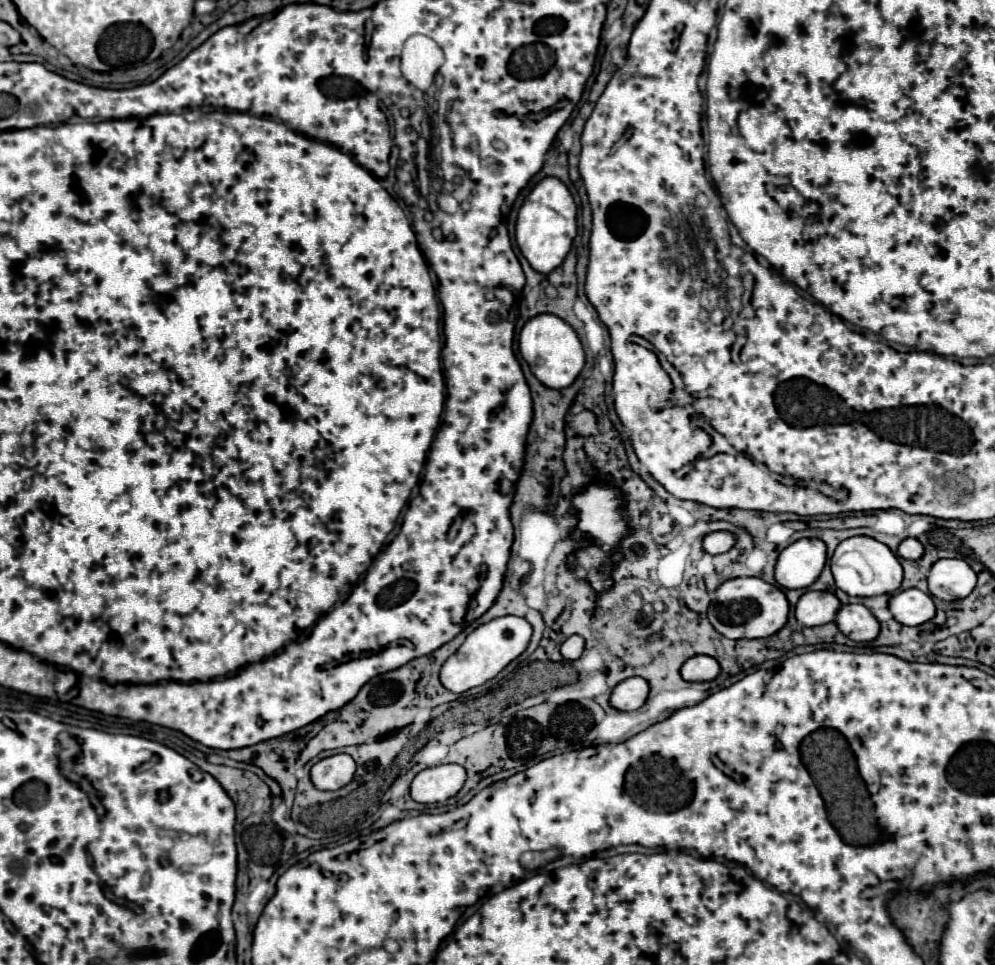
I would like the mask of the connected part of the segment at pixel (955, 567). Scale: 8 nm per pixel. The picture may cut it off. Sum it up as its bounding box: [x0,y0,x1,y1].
[928,560,976,600]

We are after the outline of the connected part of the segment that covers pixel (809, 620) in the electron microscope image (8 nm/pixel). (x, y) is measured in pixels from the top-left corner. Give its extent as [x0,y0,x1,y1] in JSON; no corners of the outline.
[796,592,840,626]

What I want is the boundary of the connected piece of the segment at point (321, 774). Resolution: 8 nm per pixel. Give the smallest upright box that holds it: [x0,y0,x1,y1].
[310,754,356,790]

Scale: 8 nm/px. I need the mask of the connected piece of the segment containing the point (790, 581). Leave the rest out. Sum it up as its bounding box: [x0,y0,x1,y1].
[776,538,826,588]

